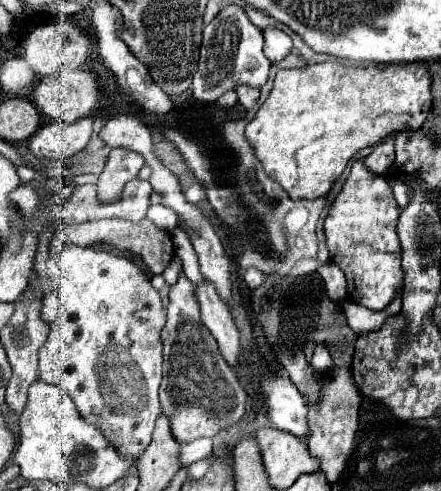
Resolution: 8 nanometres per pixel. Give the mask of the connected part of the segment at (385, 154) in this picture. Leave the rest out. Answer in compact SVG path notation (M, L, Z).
M388 136L384 142L380 142L364 162L374 174L386 174L394 162L394 138Z

